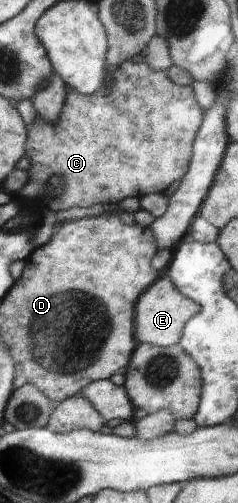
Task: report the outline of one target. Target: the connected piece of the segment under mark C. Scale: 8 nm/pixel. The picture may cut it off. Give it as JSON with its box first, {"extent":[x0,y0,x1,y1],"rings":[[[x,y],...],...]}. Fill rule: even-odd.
{"extent":[19,60,203,212],"rings":[[[129,60],[113,74],[113,84],[107,94],[104,88],[93,95],[84,95],[77,93],[77,89],[65,87],[65,101],[57,119],[45,121],[45,117],[37,115],[29,125],[28,152],[25,153],[30,159],[29,181],[19,191],[19,198],[33,201],[43,193],[50,193],[44,204],[55,212],[71,207],[91,207],[95,203],[119,203],[125,197],[163,194],[169,183],[187,173],[193,141],[203,119],[192,85],[180,86],[172,81],[167,70],[152,69],[146,61],[135,63]],[[54,177],[61,179],[57,193],[53,193]]]}

